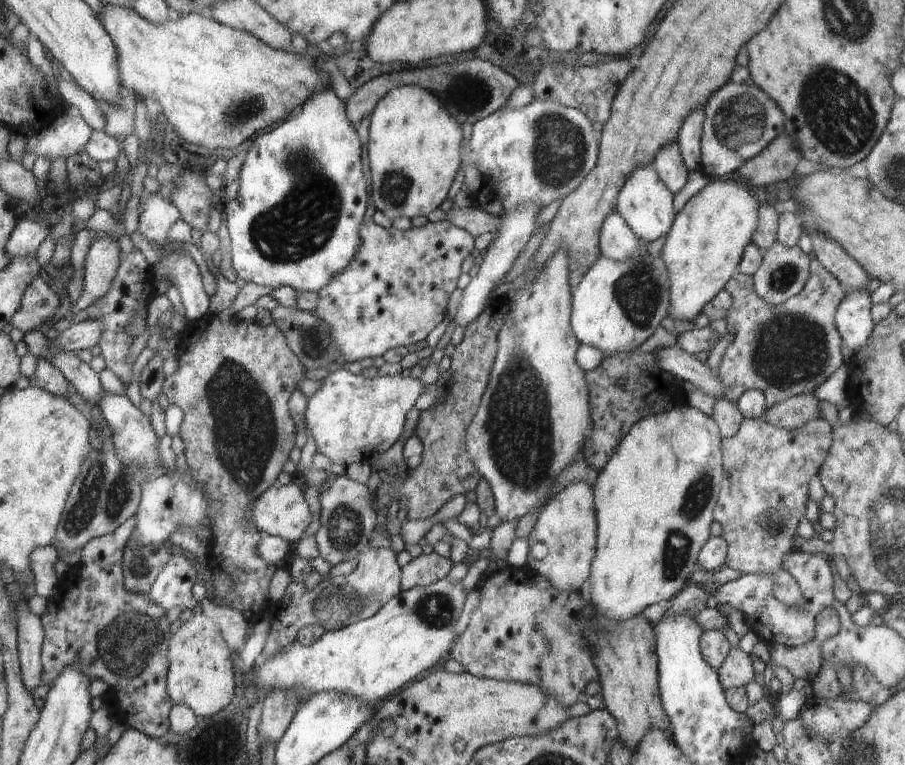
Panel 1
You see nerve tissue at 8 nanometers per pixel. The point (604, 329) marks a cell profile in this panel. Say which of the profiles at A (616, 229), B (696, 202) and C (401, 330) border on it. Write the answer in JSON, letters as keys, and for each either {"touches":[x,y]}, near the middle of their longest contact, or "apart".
{"A":{"touches":[630,257]},"B":{"touches":[668,285]},"C":"apart"}

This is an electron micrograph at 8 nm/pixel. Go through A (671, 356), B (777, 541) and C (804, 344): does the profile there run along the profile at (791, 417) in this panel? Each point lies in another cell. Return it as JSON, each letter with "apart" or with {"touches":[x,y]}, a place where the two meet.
{"A":"apart","B":{"touches":[785,428]},"C":{"touches":[791,396]}}

